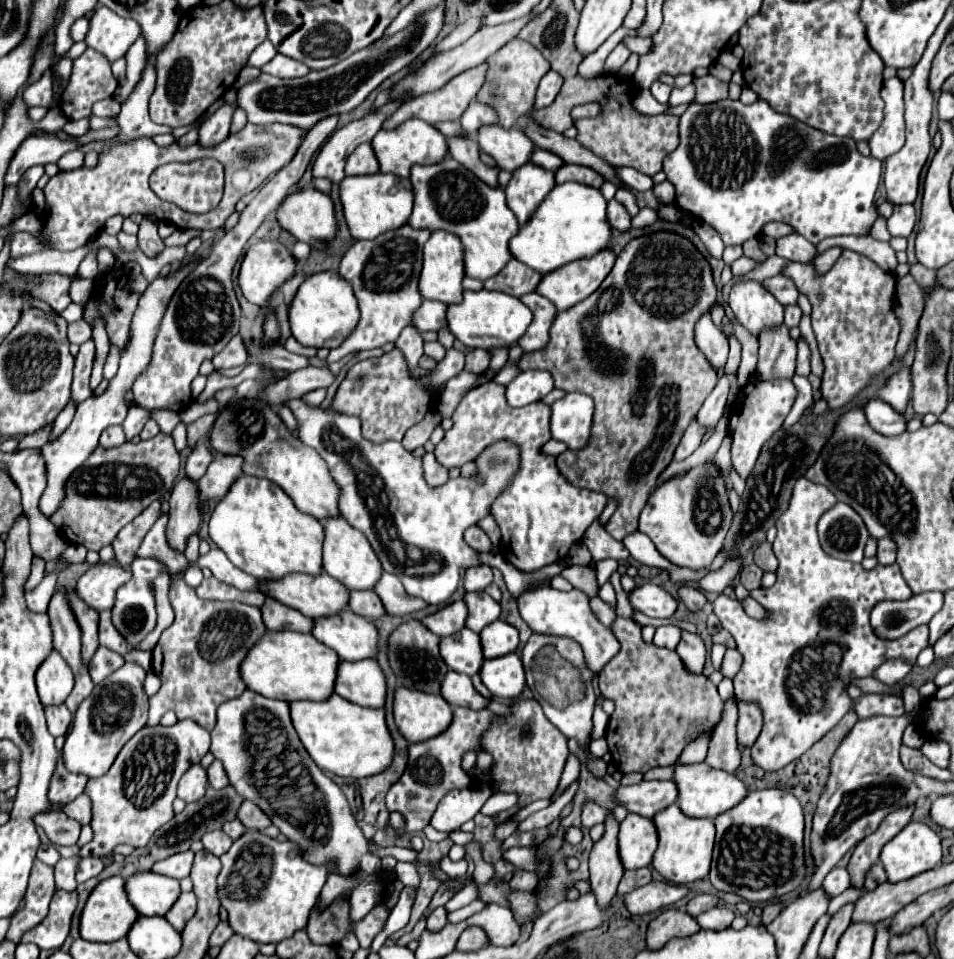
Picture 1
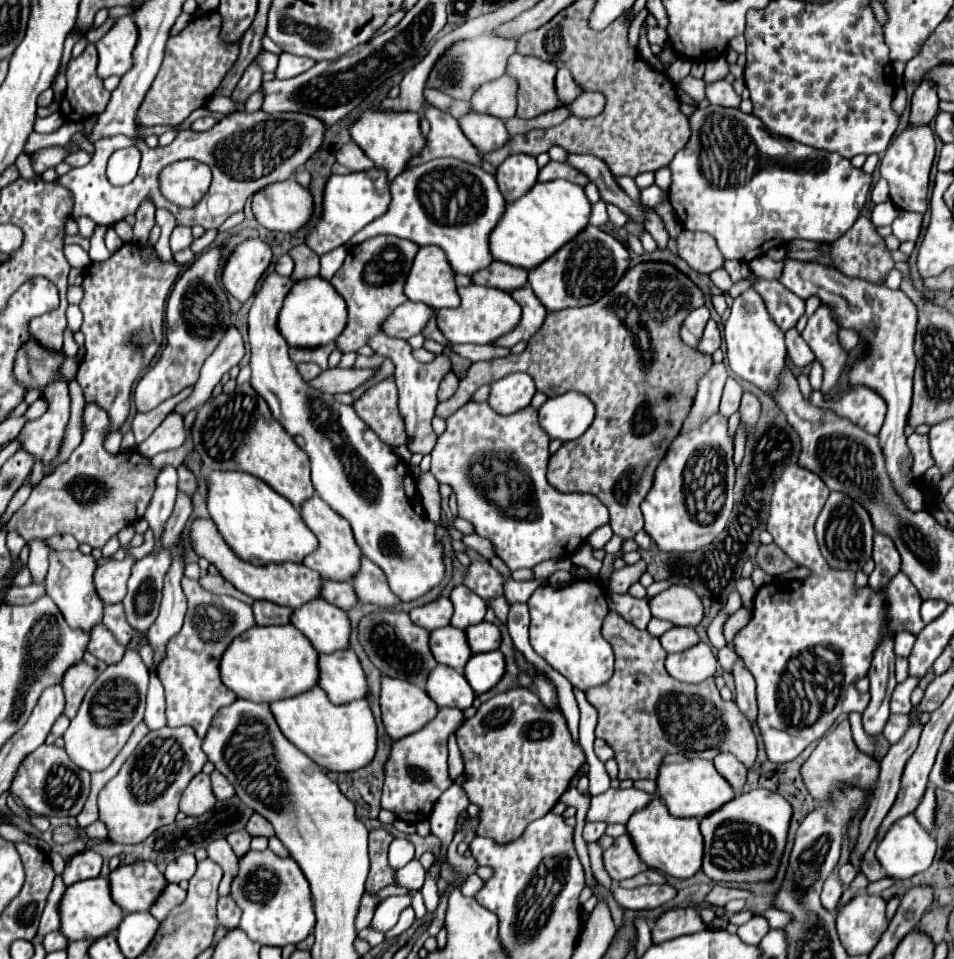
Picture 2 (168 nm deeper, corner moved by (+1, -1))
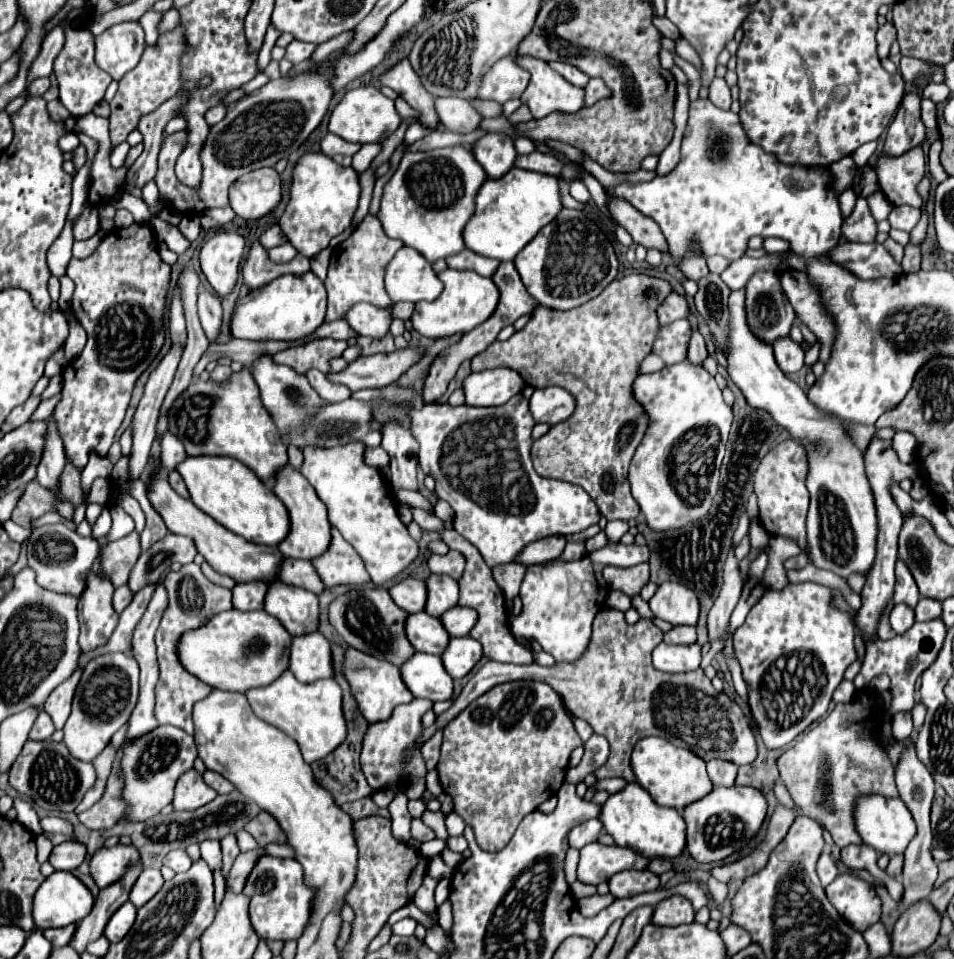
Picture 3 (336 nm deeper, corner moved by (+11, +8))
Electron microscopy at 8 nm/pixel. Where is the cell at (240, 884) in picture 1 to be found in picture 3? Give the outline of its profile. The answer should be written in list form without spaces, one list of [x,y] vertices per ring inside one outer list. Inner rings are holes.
[[[263,855],[245,881],[243,893],[251,899],[249,917],[255,933],[263,939],[297,939],[309,921],[311,891],[303,883],[303,869],[295,859],[279,859]]]

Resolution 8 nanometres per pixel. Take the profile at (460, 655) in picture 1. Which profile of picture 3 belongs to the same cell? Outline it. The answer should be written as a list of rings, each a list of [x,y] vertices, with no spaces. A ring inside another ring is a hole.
[[[425,611],[409,615],[405,623],[407,637],[411,645],[421,653],[441,655],[445,653],[445,645],[449,645],[449,633],[441,625],[437,617],[429,617]]]

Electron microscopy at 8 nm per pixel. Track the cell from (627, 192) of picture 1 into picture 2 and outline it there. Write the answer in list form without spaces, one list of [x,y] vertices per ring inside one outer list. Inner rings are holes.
[[[607,206],[607,216],[615,228],[623,228],[627,224],[627,216],[621,210],[615,210],[615,206]]]

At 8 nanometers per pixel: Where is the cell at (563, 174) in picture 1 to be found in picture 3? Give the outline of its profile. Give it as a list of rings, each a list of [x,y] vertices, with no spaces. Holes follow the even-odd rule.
[[[535,151],[531,155],[519,155],[515,161],[515,167],[519,169],[527,169],[527,171],[539,171],[539,173],[547,173],[547,175],[561,175],[563,163],[559,159],[555,159],[553,155]]]

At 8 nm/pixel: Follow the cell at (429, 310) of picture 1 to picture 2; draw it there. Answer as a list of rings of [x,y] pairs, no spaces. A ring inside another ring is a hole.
[[[405,302],[393,310],[381,324],[381,332],[391,338],[411,338],[423,330],[427,320],[433,316],[433,310],[421,302]]]

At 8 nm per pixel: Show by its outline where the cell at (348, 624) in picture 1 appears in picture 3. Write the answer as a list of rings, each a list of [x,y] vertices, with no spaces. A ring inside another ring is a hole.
[[[273,581],[265,597],[265,611],[277,617],[293,637],[319,631],[319,601],[313,591]]]

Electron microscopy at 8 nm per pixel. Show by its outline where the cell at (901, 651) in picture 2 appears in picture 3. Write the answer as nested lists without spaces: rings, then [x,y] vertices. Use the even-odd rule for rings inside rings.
[[[895,605],[893,611],[889,613],[889,623],[891,623],[891,629],[893,629],[897,635],[905,633],[905,631],[915,623],[913,609],[907,607],[907,605]]]

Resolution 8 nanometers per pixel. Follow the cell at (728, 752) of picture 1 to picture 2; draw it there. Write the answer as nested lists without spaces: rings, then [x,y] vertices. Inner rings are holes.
[[[719,754],[715,760],[717,772],[731,784],[735,794],[743,792],[743,784],[747,780],[747,768],[733,754]]]

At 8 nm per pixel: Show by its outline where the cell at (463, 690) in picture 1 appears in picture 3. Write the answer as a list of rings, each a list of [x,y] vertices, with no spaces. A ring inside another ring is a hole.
[[[415,653],[401,667],[401,677],[409,691],[419,699],[447,701],[453,697],[453,679],[437,655]]]

